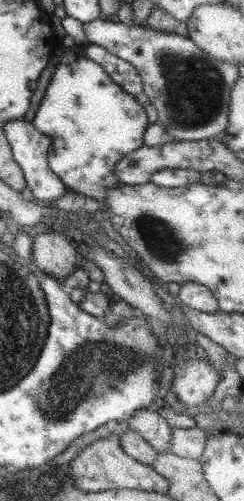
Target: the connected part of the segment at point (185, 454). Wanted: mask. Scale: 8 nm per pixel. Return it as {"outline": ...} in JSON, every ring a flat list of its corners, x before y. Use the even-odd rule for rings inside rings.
{"outline":[[197,426,189,429,173,427,168,452,182,458,198,460,205,451,206,441,206,431]]}

